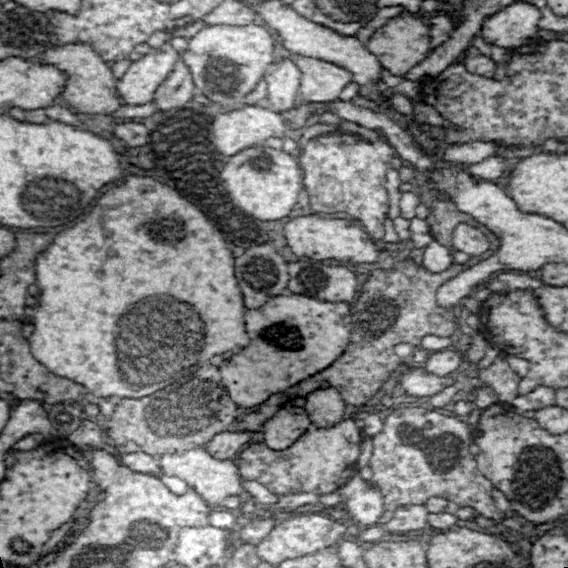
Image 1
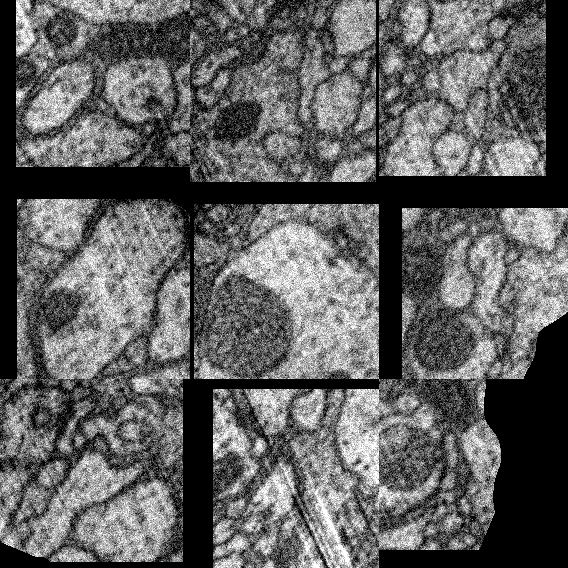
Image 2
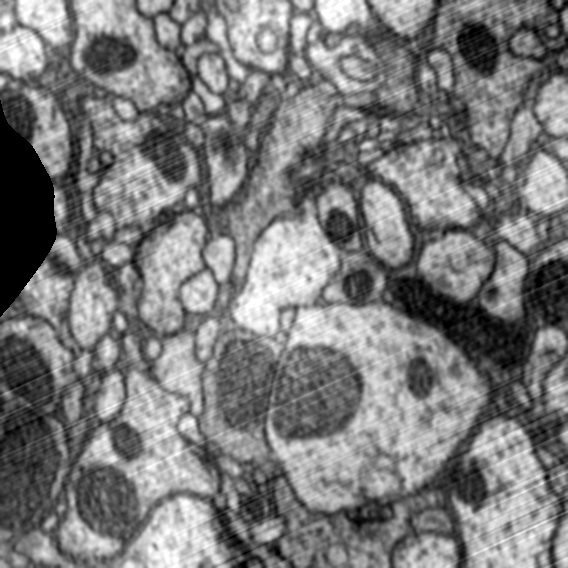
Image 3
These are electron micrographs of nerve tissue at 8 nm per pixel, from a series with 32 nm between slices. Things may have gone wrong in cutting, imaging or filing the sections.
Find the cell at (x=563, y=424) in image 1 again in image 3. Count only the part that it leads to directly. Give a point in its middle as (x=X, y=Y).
(x=168, y=34)

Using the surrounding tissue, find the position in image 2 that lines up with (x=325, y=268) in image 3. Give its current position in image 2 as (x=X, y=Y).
(x=25, y=31)

